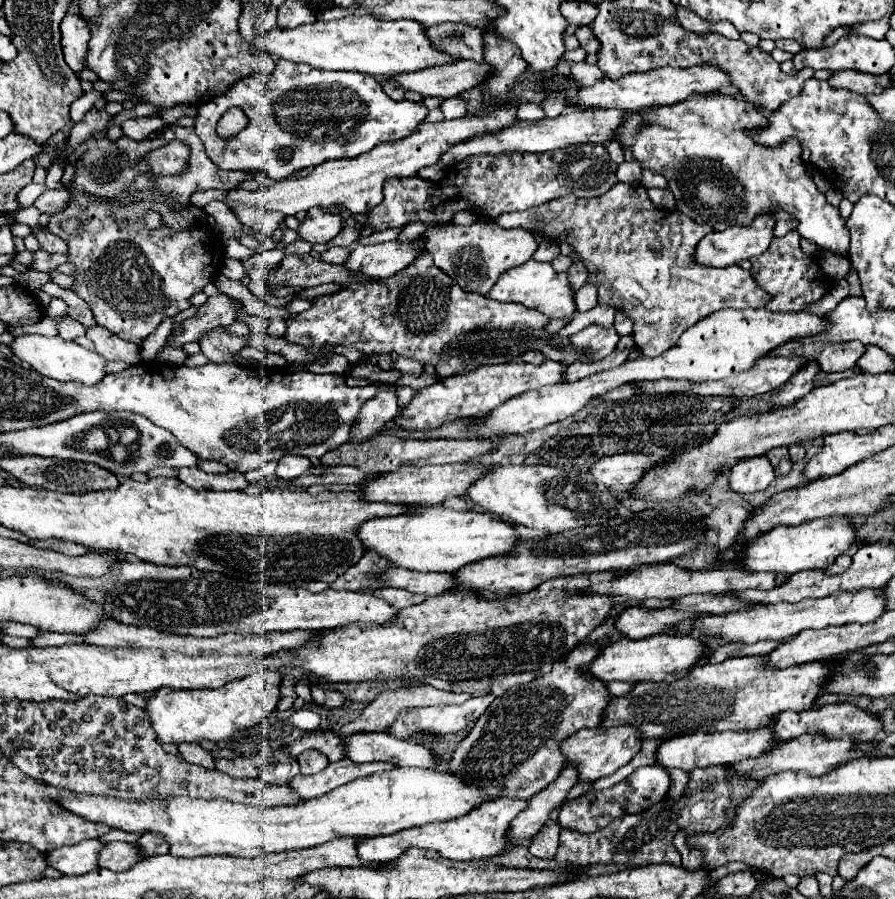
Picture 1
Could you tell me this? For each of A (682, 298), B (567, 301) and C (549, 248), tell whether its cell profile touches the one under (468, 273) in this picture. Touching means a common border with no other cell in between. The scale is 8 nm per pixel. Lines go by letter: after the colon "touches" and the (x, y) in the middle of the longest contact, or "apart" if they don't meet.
A: touches (517, 227)
B: touches (507, 270)
C: touches (535, 250)

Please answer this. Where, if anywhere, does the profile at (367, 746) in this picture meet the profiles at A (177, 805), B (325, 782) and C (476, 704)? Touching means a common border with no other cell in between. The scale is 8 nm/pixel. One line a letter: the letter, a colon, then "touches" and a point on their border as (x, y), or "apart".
A: touches (415, 766)
B: touches (370, 761)
C: touches (397, 737)

